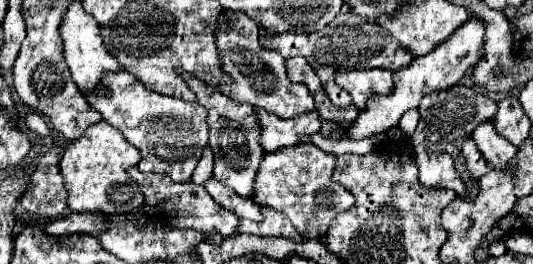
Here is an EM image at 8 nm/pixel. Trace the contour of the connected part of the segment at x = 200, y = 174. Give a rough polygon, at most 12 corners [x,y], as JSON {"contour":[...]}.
{"contour":[[205,148],[193,172],[193,182],[203,186],[213,176],[213,152]]}

